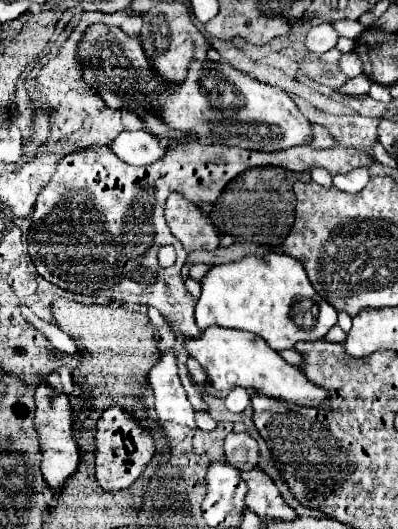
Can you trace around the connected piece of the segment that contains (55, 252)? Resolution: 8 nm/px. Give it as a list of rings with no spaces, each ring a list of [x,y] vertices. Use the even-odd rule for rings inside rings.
[[[189,140],[169,148],[165,158],[151,166],[129,166],[121,162],[111,148],[91,146],[65,156],[51,182],[41,190],[27,234],[29,254],[37,272],[63,290],[109,298],[121,304],[153,306],[171,324],[173,332],[183,338],[201,336],[193,318],[195,298],[185,290],[181,278],[187,252],[181,242],[171,236],[163,218],[167,196],[179,192],[193,204],[215,204],[229,180],[255,166],[281,166],[291,172],[325,168],[331,176],[337,176],[361,166],[371,168],[371,164],[373,158],[359,148],[317,150],[313,146],[297,146],[269,154],[225,144],[207,146]],[[161,246],[173,246],[177,250],[177,260],[169,268],[159,266],[157,252]],[[113,252],[121,256],[119,262],[111,256]],[[101,282],[107,282],[107,292],[101,292]]]

